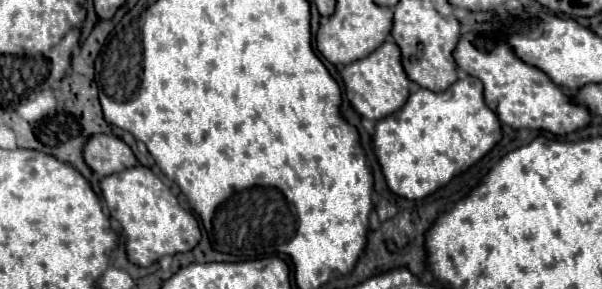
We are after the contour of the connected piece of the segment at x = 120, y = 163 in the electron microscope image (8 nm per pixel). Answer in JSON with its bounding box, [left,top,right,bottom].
[83,135,137,177]

